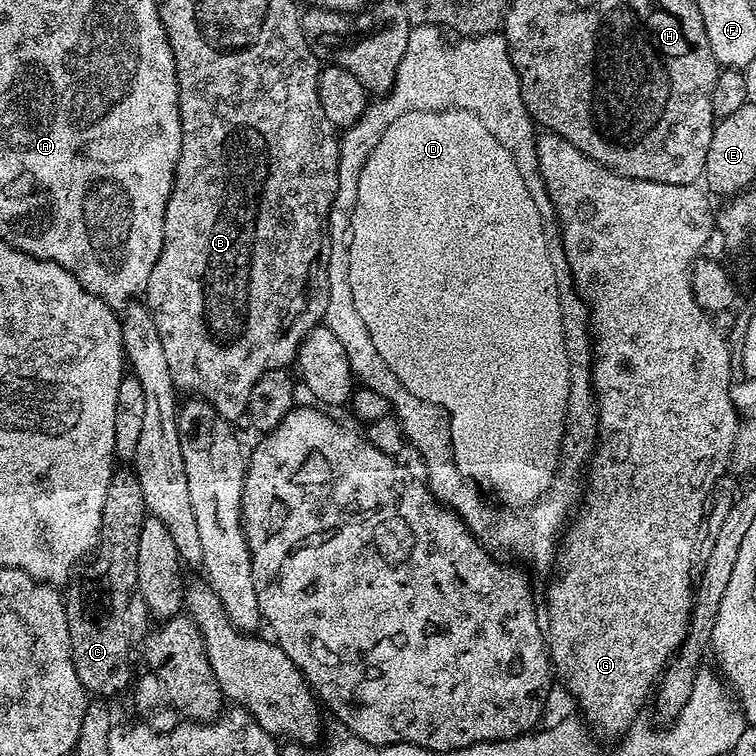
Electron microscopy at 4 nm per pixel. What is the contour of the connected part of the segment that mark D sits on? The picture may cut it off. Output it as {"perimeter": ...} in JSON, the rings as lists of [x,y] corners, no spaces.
{"perimeter":[[[415,25],[407,40],[406,54],[399,63],[398,74],[391,91],[380,102],[371,101],[362,118],[341,135],[340,138],[340,165],[338,166],[338,190],[332,203],[332,209],[328,215],[328,241],[330,242],[330,254],[328,255],[328,302],[325,325],[331,330],[338,342],[348,355],[348,362],[353,373],[362,379],[363,387],[374,389],[382,394],[389,402],[391,411],[396,412],[400,419],[400,428],[404,436],[424,455],[424,468],[428,471],[426,483],[432,489],[432,495],[446,508],[459,514],[462,522],[474,533],[477,540],[489,550],[496,548],[508,548],[511,544],[524,544],[528,551],[528,560],[536,568],[551,569],[554,564],[554,553],[558,548],[558,537],[569,519],[570,513],[577,507],[582,496],[582,473],[586,462],[588,444],[592,441],[592,424],[596,420],[594,411],[594,393],[592,390],[592,340],[590,339],[590,313],[583,300],[576,292],[576,286],[572,283],[572,271],[568,265],[568,259],[564,253],[564,244],[560,240],[560,225],[549,200],[549,194],[545,190],[544,180],[541,178],[540,167],[537,164],[536,152],[536,126],[522,102],[521,84],[517,71],[514,70],[512,59],[509,56],[508,44],[503,33],[488,33],[476,37],[461,37],[458,42],[446,44],[440,34],[441,29],[435,25]]]}

